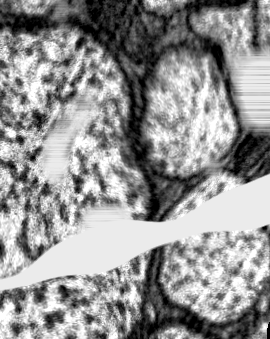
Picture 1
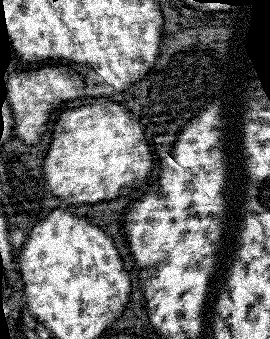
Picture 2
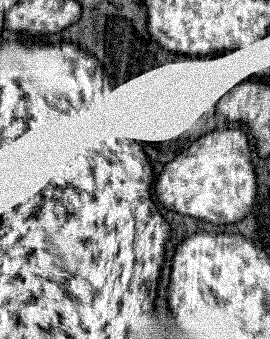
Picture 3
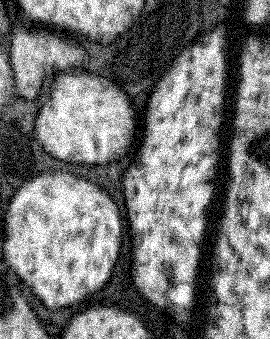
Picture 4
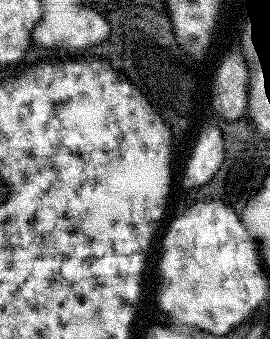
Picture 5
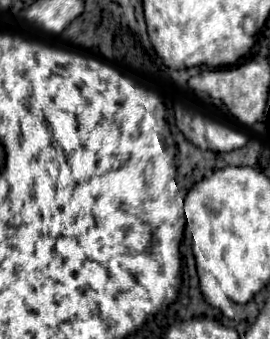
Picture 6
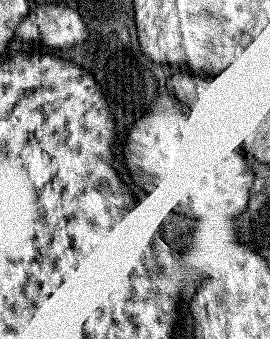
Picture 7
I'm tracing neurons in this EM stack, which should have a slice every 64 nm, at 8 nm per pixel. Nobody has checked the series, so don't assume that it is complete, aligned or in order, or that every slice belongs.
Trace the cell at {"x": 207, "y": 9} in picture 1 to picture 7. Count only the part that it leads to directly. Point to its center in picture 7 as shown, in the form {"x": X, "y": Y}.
{"x": 262, "y": 135}

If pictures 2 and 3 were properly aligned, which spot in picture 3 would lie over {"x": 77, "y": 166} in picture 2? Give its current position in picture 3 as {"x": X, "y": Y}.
{"x": 225, "y": 186}

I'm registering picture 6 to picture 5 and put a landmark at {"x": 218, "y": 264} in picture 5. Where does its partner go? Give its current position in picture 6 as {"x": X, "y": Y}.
{"x": 243, "y": 226}

